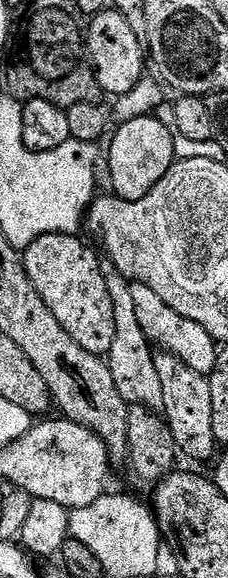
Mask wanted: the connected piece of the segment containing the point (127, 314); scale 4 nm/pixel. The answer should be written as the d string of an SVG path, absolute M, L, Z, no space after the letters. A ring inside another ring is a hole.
M123 283L112 285L112 298L114 299L114 313L116 315L116 335L106 360L114 379L118 383L120 394L132 405L146 405L160 407L164 402L164 388L162 375L156 366L157 354L152 353L153 342L146 335L142 323L138 321L138 311L134 305L132 285Z

